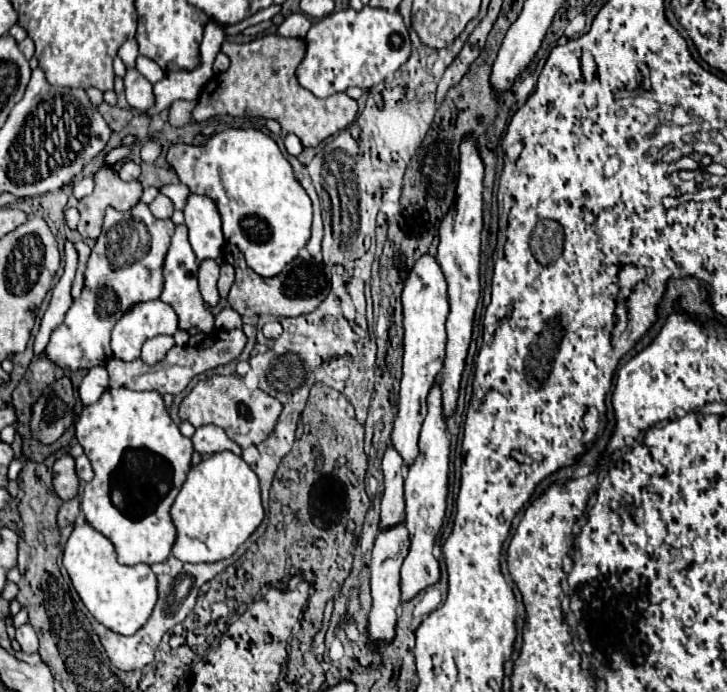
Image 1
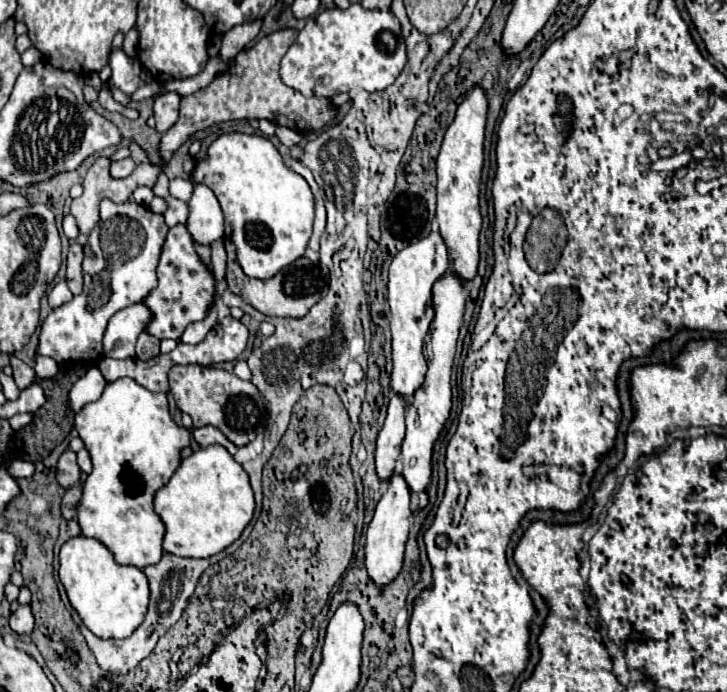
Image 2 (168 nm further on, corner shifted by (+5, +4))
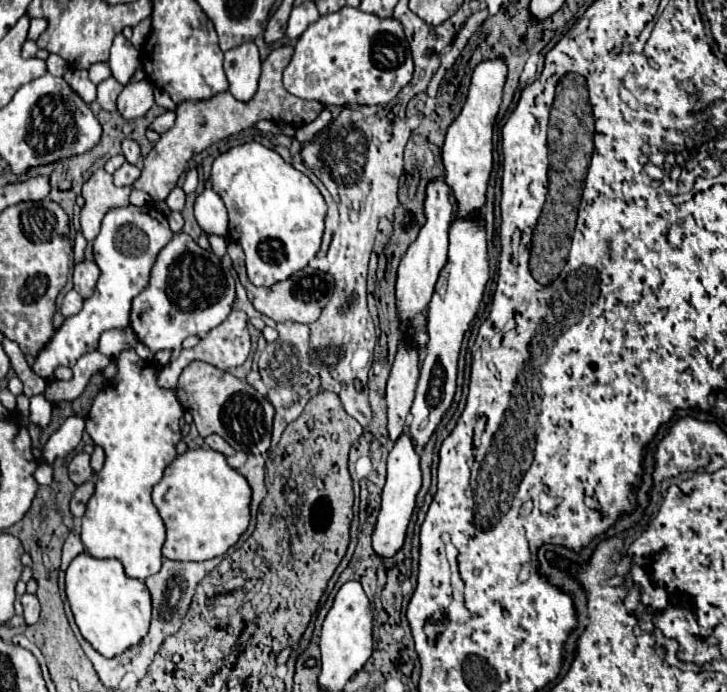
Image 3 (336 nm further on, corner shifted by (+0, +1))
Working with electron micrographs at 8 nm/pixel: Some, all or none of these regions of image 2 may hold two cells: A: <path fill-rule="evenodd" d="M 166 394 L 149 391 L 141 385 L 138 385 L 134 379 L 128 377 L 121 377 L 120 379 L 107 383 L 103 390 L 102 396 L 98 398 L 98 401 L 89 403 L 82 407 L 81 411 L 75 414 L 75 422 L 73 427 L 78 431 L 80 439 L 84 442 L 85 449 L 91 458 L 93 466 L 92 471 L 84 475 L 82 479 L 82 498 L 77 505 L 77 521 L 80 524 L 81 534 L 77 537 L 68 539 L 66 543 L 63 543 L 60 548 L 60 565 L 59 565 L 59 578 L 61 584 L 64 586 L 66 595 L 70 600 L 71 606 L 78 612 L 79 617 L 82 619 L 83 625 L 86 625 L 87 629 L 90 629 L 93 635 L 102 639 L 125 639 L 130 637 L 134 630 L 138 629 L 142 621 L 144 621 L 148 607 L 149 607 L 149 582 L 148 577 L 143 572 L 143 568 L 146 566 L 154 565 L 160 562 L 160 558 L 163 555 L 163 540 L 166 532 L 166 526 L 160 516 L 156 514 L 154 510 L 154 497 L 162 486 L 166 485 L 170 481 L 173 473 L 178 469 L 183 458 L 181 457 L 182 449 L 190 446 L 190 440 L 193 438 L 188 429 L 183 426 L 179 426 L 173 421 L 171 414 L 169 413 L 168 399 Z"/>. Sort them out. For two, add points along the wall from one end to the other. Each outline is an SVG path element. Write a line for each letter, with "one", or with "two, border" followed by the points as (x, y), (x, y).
A: two, border (80, 534), (97, 538), (118, 563), (133, 564), (142, 570)

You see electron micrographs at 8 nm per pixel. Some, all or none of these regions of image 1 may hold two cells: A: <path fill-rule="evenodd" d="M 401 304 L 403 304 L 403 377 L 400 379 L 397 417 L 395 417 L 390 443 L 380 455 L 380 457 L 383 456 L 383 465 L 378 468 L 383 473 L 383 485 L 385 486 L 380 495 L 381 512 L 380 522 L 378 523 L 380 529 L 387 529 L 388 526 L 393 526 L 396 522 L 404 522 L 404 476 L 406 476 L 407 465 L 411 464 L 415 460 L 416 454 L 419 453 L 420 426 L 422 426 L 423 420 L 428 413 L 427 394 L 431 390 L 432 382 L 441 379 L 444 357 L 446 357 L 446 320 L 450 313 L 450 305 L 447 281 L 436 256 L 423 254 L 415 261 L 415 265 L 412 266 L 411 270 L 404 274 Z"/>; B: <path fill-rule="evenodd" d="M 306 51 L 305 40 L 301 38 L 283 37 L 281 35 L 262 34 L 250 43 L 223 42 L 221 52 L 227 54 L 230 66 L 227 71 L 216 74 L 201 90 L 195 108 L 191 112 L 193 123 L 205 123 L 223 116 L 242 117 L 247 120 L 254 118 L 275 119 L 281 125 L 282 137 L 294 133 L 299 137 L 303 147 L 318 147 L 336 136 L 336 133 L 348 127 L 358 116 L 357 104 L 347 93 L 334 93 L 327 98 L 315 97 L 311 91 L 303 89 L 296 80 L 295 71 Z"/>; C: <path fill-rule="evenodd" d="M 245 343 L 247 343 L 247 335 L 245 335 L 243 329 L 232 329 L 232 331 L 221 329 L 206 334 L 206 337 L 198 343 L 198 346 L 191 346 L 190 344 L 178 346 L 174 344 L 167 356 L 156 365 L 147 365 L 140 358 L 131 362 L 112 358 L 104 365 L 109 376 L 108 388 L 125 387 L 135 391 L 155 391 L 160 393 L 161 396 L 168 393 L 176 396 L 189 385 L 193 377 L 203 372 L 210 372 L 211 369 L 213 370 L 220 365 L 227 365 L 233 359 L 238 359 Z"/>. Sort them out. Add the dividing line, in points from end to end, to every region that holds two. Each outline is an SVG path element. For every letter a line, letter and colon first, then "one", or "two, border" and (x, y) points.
A: two, border (390, 441), (399, 453), (406, 465)
B: one
C: one

